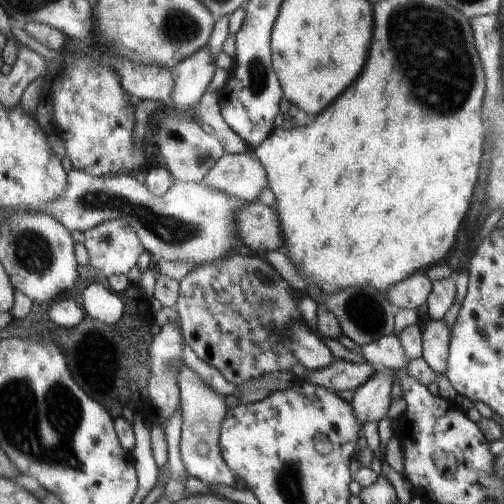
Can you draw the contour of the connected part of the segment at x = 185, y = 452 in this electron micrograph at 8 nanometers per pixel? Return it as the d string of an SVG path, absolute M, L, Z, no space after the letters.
M184 363L178 372L178 388L180 388L180 409L182 411L182 437L180 442L180 455L182 463L186 467L187 475L194 476L208 487L226 485L236 488L238 479L221 458L219 438L222 429L222 420L226 416L229 407L226 405L225 396L216 394L212 388L208 388Z

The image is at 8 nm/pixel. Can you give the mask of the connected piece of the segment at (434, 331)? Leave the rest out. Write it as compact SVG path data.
M431 320L422 332L423 356L421 358L436 374L446 372L451 334L451 327L444 320Z

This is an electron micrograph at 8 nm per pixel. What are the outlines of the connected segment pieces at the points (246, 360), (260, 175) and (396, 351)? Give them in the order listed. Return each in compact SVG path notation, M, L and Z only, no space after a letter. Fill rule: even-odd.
M233 253L230 256L222 256L218 260L196 264L179 281L175 310L179 315L182 336L187 346L196 352L200 360L216 368L225 380L241 387L246 380L253 380L274 372L289 372L294 368L294 364L298 364L298 360L284 346L282 342L284 336L280 334L280 328L288 326L292 318L300 320L302 317L297 308L299 298L300 294L281 279L280 274L267 261Z
M224 154L200 180L200 184L206 184L208 188L214 188L236 201L249 202L257 200L258 192L268 186L268 180L255 156Z
M396 334L382 336L378 340L363 345L361 356L375 368L383 367L398 371L409 365Z

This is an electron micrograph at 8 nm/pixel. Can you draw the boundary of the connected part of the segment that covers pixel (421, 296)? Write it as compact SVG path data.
M419 271L412 274L392 288L388 288L383 294L388 302L398 309L414 309L426 302L432 292L433 281L430 280L427 271Z

